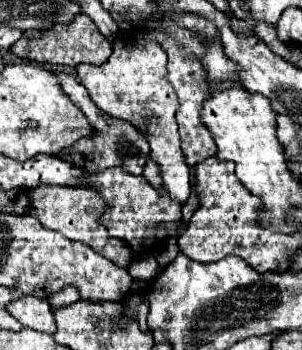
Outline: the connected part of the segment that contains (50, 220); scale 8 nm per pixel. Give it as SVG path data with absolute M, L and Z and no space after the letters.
M38 185L32 191L32 205L34 205L38 221L44 227L58 231L58 233L66 235L72 241L82 241L82 243L90 245L94 251L98 251L106 259L114 261L116 265L122 265L122 267L130 265L130 259L132 259L130 245L122 239L110 237L106 233L106 227L98 223L98 209L102 209L102 201L98 201L98 193L94 193L92 189L60 187L60 185Z

